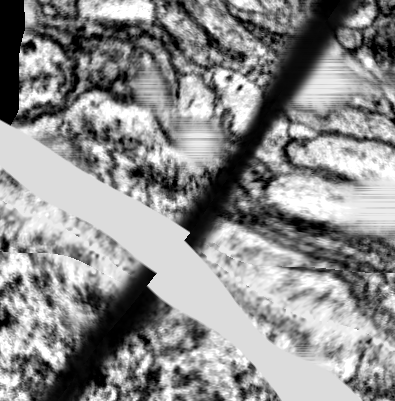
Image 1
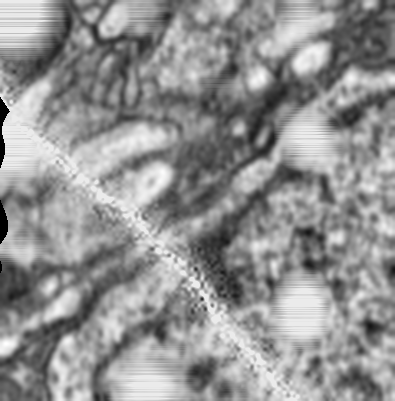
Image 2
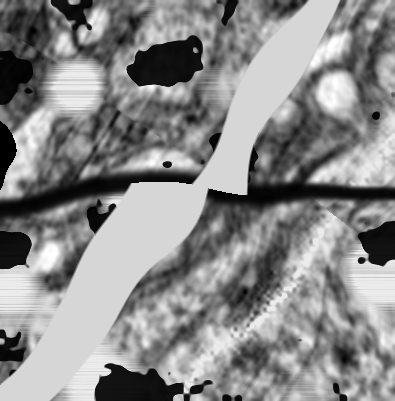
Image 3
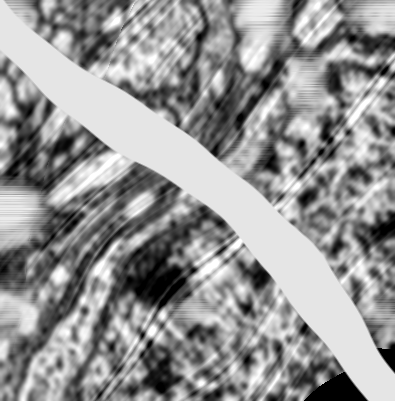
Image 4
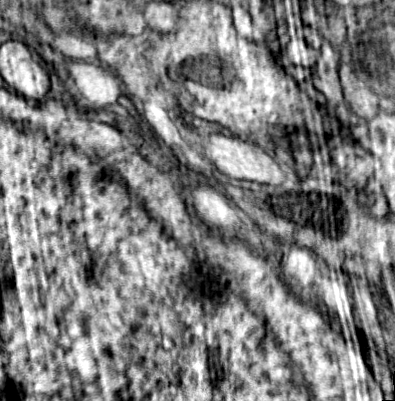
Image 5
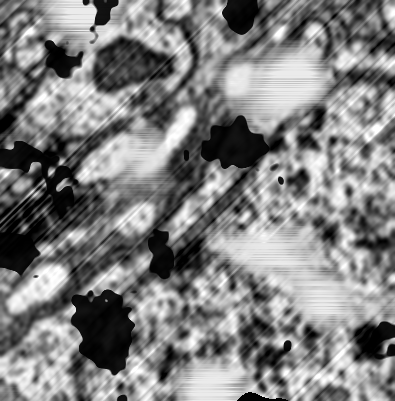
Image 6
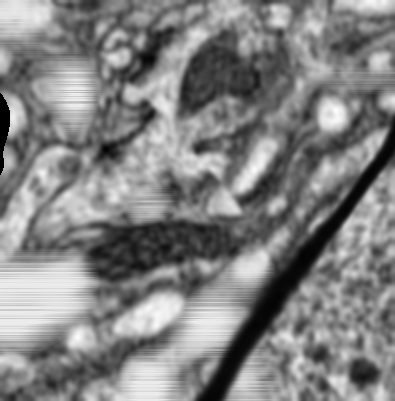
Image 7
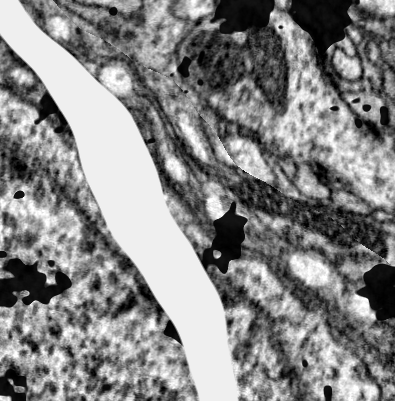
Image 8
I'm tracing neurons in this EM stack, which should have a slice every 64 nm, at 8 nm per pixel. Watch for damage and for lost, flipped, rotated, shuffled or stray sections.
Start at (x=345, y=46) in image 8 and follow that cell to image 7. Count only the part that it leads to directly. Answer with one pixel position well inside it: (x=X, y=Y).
(x=119, y=36)

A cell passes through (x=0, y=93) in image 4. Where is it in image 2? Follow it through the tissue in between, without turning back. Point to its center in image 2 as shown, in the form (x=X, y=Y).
(x=86, y=38)

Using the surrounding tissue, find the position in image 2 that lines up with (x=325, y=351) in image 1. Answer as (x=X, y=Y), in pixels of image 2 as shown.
(x=79, y=382)

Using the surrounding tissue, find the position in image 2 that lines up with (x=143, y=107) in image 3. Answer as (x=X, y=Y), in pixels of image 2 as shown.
(x=165, y=102)

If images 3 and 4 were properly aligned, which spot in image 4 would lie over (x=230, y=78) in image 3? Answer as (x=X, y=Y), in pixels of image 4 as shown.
(x=205, y=65)

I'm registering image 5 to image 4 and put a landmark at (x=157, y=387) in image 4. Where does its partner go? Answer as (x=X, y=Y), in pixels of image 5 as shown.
(x=218, y=384)

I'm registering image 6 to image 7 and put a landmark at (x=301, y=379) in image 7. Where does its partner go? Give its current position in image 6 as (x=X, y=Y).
(x=287, y=323)

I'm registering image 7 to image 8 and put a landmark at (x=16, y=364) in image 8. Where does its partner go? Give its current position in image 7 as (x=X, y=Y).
(x=318, y=347)

